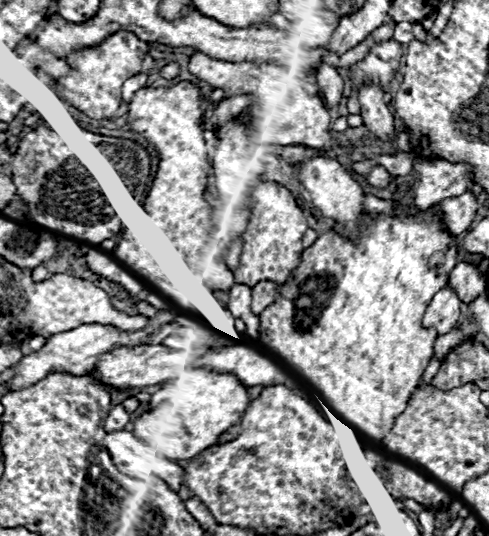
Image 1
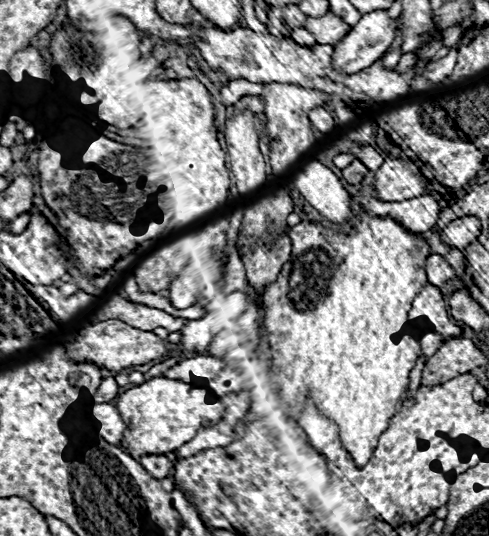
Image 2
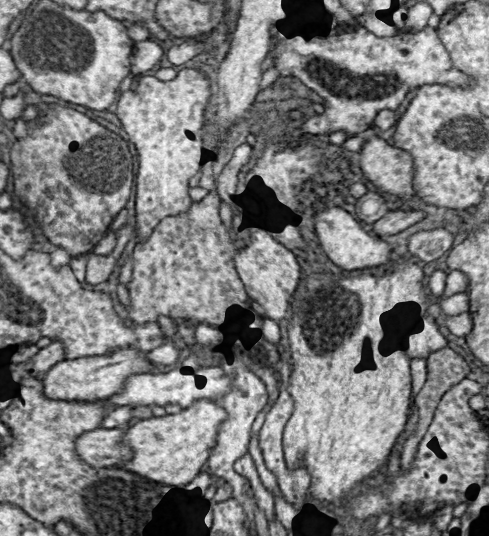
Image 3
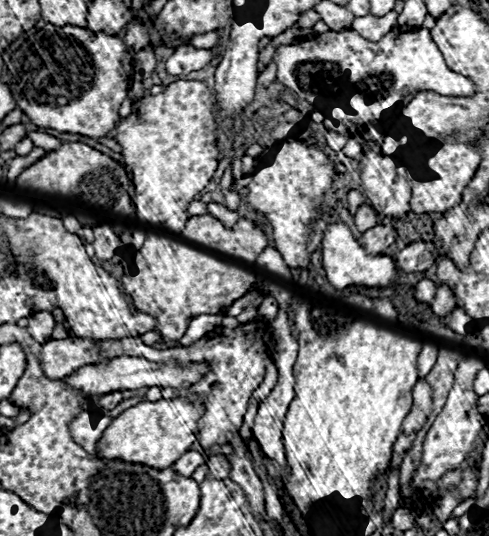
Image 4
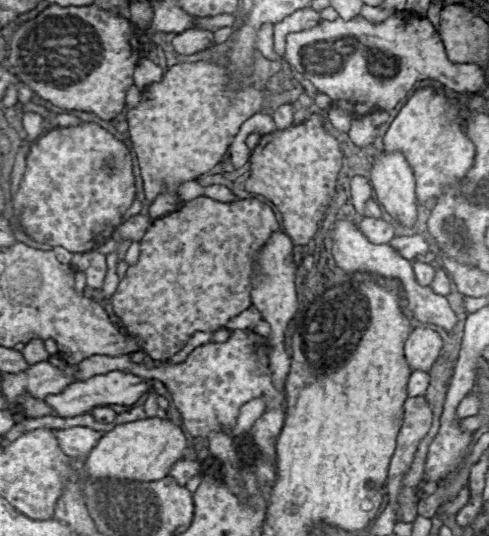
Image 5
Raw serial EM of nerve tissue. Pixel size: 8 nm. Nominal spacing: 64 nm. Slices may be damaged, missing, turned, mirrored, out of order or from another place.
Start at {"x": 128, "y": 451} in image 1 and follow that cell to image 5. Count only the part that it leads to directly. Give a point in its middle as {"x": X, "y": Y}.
{"x": 77, "y": 441}

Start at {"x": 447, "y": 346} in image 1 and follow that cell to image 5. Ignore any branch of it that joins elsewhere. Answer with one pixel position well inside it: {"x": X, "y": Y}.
{"x": 418, "y": 383}

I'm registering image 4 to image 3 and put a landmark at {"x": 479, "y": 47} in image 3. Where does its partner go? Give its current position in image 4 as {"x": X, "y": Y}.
{"x": 474, "y": 50}

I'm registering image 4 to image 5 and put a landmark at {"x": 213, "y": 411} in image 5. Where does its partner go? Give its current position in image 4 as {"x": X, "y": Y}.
{"x": 218, "y": 397}

